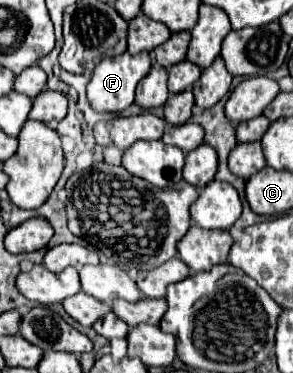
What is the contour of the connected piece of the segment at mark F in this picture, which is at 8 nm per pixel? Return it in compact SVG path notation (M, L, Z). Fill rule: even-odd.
M124 52L114 58L104 58L92 72L92 78L88 82L88 100L94 110L98 112L122 112L134 102L134 90L136 84L150 72L150 52L140 52L140 56L132 56L130 52Z

